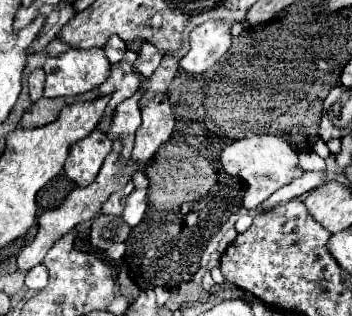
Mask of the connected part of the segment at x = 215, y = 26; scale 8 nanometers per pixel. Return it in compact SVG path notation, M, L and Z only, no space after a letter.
M210 20L190 32L190 50L180 60L180 68L190 74L202 74L224 56L232 44L232 20Z

